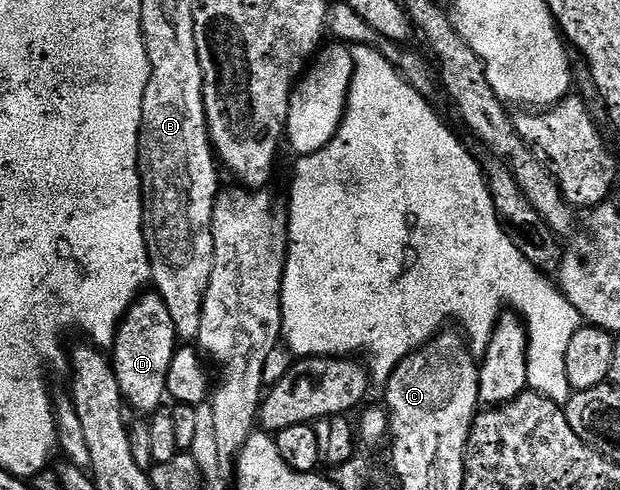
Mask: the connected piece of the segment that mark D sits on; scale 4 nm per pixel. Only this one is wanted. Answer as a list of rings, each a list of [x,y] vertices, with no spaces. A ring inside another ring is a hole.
[[[156,292],[142,293],[125,313],[124,322],[117,328],[117,341],[111,347],[113,371],[119,380],[121,397],[138,415],[148,416],[162,409],[164,402],[161,401],[166,401],[169,392],[167,376],[171,360],[178,349],[179,339],[167,304],[163,304]]]

